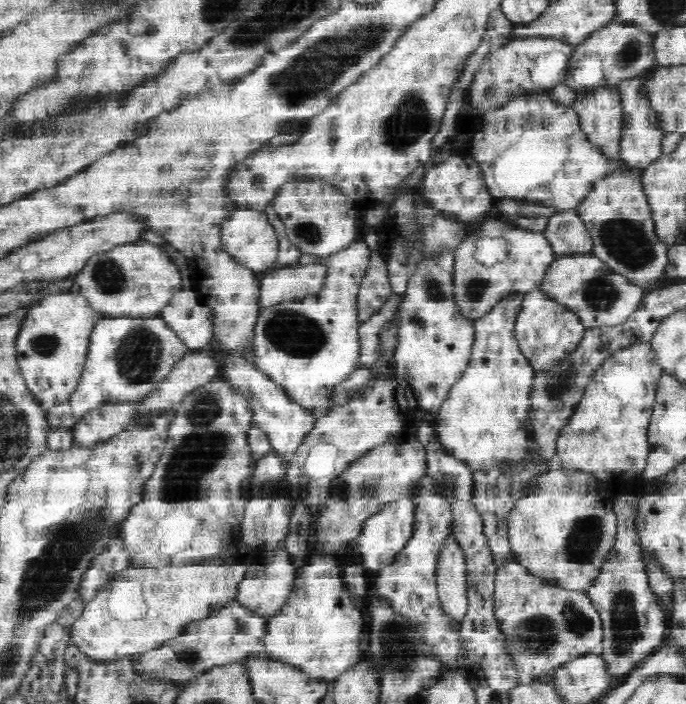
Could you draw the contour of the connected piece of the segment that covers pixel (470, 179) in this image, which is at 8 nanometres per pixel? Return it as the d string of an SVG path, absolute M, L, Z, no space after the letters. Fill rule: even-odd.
M448 157L438 164L424 168L422 174L414 174L422 178L423 199L442 216L458 222L472 222L484 218L484 214L492 206L492 196L483 180L483 172L478 168L474 158Z

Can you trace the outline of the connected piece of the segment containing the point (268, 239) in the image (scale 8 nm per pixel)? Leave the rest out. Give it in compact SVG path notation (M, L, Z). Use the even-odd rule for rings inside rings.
M238 208L232 214L226 214L220 224L220 243L224 250L238 263L250 270L266 270L272 264L277 266L279 251L278 235L272 228L264 212Z

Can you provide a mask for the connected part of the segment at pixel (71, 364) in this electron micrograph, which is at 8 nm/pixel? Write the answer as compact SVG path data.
M72 292L42 296L26 304L25 308L18 334L14 336L14 356L18 373L22 375L33 400L46 410L66 401L74 392L84 368L90 333L100 320L100 312L94 310L82 294Z

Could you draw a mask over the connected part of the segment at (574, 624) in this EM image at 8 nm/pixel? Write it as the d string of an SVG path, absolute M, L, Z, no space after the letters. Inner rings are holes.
M511 551L499 565L494 596L495 612L507 636L510 654L522 672L542 674L601 647L603 620L587 591L562 588L531 573L515 552Z

